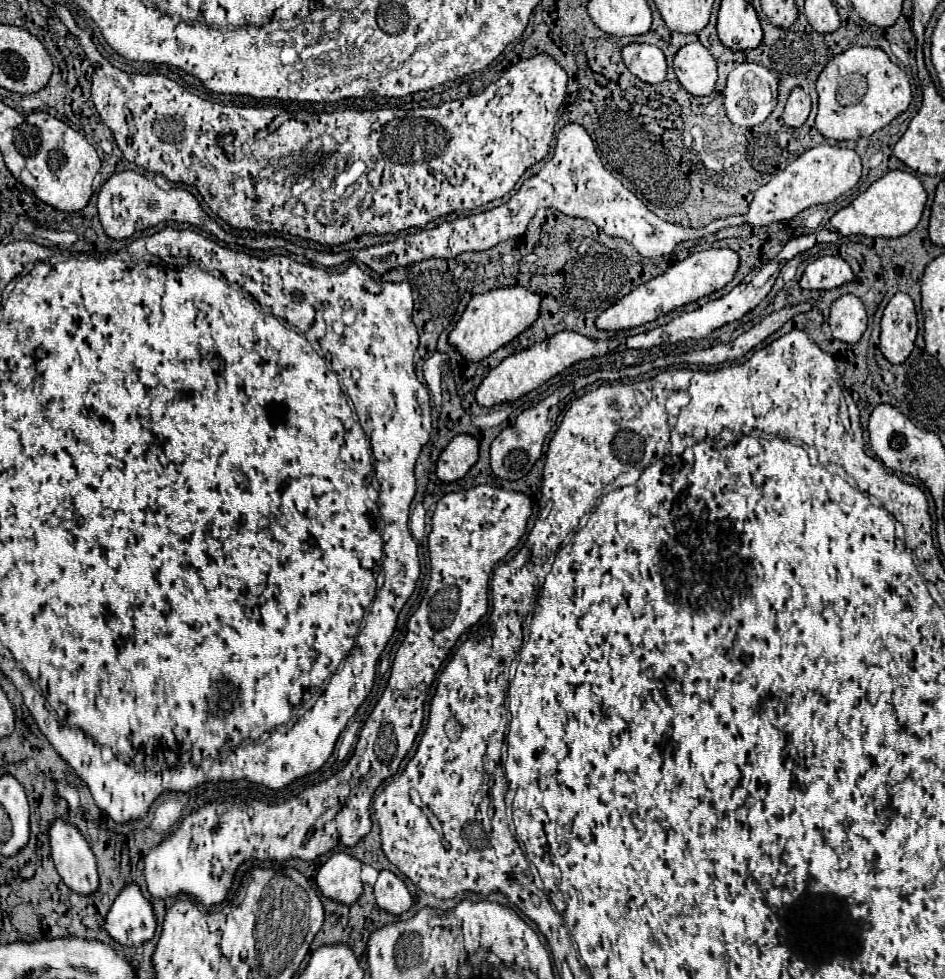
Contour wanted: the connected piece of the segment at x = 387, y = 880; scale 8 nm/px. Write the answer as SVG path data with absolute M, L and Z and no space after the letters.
M381 871L379 873L379 879L375 883L375 899L377 899L377 905L381 909L385 909L387 913L393 913L393 915L401 915L405 913L411 903L413 903L413 897L411 893L407 891L405 883L393 875L391 871Z

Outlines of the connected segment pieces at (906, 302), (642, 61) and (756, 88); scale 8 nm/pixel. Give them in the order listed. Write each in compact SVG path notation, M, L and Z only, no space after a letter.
M895 293L881 317L881 343L879 349L893 365L903 363L913 351L917 337L915 305L907 293Z
M629 43L621 49L625 67L645 83L661 83L667 75L667 61L657 45Z
M741 63L737 65L729 77L725 87L725 111L731 123L741 127L753 127L765 121L777 105L777 79L775 75L757 63Z

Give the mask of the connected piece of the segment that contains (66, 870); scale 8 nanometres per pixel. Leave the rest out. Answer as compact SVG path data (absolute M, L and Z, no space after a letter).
M55 819L49 825L49 845L55 869L69 889L81 895L99 889L95 855L75 825Z

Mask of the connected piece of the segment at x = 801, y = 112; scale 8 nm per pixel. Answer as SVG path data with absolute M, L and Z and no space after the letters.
M795 87L791 91L787 103L785 103L783 121L789 127L801 127L805 123L805 119L809 117L809 111L811 111L811 99L809 99L809 95L801 87Z

